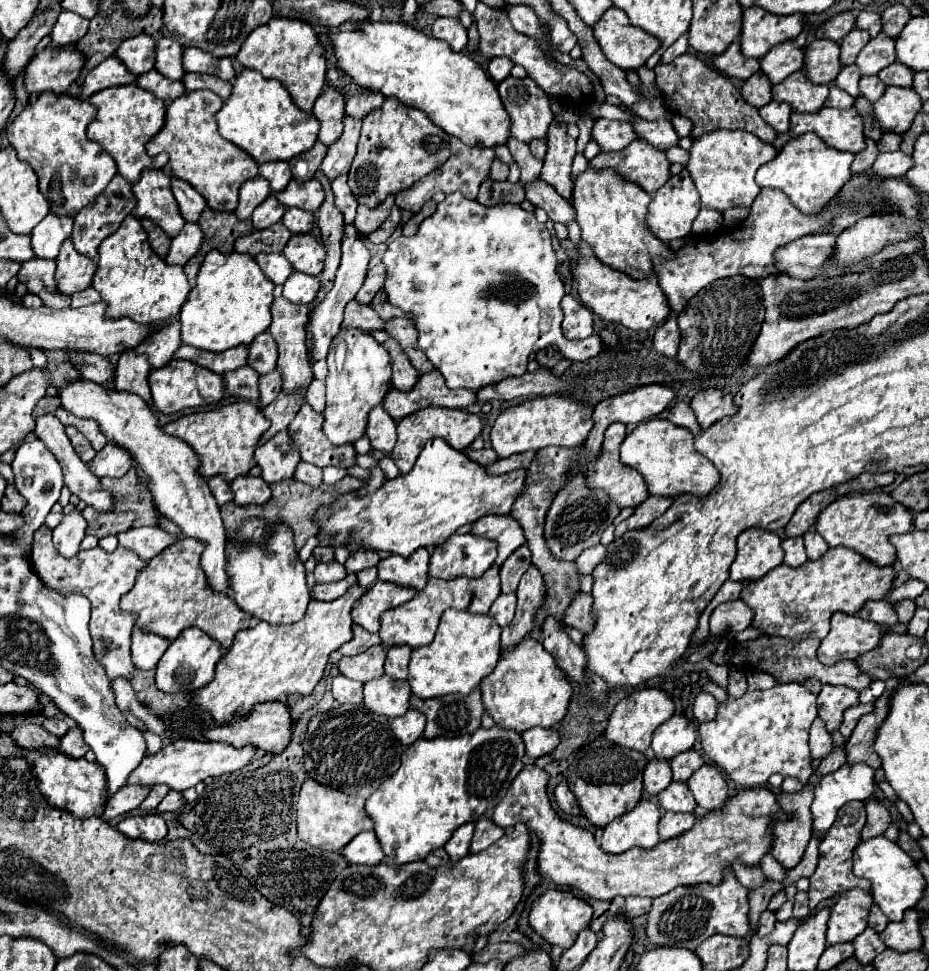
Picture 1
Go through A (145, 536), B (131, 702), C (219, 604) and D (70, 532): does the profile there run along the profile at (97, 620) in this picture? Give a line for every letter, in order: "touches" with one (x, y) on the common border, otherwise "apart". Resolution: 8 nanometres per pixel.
A: touches (134, 551)
B: touches (121, 677)
C: touches (128, 592)
D: touches (59, 551)

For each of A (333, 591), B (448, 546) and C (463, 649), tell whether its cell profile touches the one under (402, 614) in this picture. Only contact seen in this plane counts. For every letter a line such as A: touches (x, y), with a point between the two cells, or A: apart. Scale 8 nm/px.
A: apart
B: touches (442, 579)
C: touches (434, 634)

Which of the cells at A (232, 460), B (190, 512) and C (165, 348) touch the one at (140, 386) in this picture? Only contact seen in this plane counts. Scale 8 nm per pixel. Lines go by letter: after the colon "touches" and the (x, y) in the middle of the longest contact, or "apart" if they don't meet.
A: apart
B: touches (134, 394)
C: touches (147, 357)

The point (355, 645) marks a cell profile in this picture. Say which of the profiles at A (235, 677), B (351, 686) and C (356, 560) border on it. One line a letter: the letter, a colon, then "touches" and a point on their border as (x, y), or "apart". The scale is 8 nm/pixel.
A: touches (349, 639)
B: apart
C: apart

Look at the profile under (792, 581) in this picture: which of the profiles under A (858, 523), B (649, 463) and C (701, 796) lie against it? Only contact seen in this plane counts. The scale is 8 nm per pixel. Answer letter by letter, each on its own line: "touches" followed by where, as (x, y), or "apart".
A: touches (862, 555)
B: apart
C: apart

